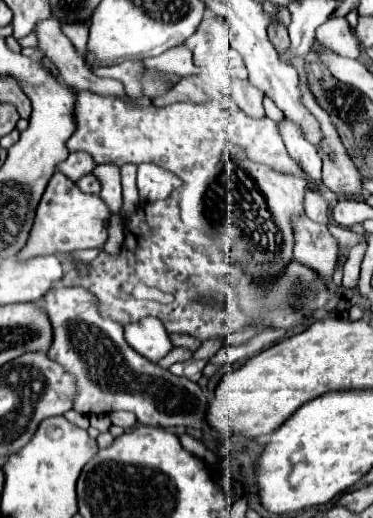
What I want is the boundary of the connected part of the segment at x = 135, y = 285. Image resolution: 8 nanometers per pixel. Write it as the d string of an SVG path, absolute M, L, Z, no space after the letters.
M180 191L172 195L172 199L164 199L160 203L140 203L136 213L128 219L124 227L124 247L118 257L110 257L104 251L92 261L92 267L96 267L96 275L88 275L88 279L80 279L76 271L68 271L64 275L64 285L80 285L88 291L92 291L98 301L102 315L112 317L114 321L128 325L136 323L144 317L156 317L164 323L168 333L188 333L194 337L200 337L200 341L212 339L212 337L228 337L232 331L238 331L238 327L244 327L244 323L268 323L268 327L292 327L298 323L304 323L312 317L316 311L336 311L338 307L338 295L328 289L328 285L320 283L316 279L314 271L292 261L292 267L288 267L288 275L280 279L280 287L272 291L272 295L252 295L252 287L248 287L248 279L244 279L244 273L240 271L240 265L234 265L226 261L222 255L224 251L218 247L218 237L208 237L198 231L188 231L182 225L180 219Z

